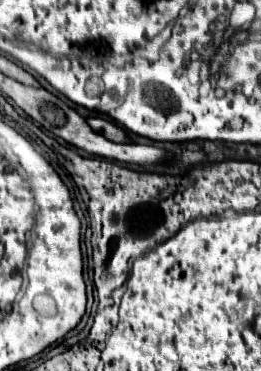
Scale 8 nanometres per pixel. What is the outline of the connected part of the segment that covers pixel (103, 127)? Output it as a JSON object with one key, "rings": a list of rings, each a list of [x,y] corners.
{"rings":[[[91,116],[91,118],[87,118],[87,124],[89,124],[95,132],[103,134],[103,136],[105,136],[107,140],[111,140],[111,142],[131,142],[131,140],[125,136],[125,132],[123,132],[117,124],[113,124],[113,122],[109,122],[109,120]]]}

